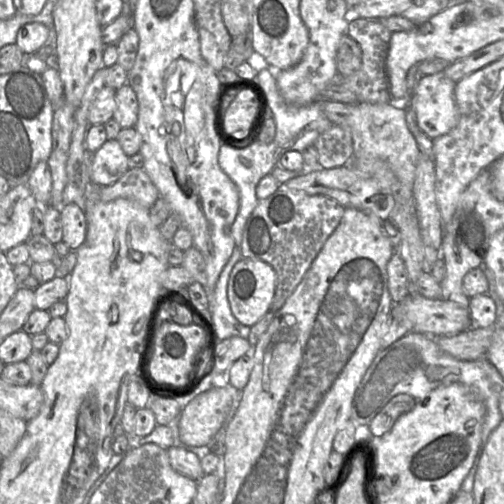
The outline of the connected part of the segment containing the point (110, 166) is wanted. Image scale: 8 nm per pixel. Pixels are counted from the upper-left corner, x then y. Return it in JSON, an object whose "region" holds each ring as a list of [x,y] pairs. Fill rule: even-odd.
{"region":[[[107,140],[92,154],[90,180],[95,186],[111,186],[129,170],[129,157],[117,140]]]}

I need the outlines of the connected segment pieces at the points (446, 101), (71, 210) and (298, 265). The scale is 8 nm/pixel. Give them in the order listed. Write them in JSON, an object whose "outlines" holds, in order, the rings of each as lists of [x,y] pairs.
{"outlines":[[[[439,72],[423,76],[410,96],[417,124],[432,140],[447,134],[458,123],[455,86],[444,72]]],[[[67,204],[60,206],[62,241],[72,251],[84,243],[87,234],[87,219],[82,204]]],[[[281,184],[270,197],[258,201],[244,227],[240,251],[242,258],[258,259],[274,268],[277,281],[270,306],[274,314],[295,291],[327,239],[338,227],[344,212],[345,207],[333,198],[309,195]]]]}

